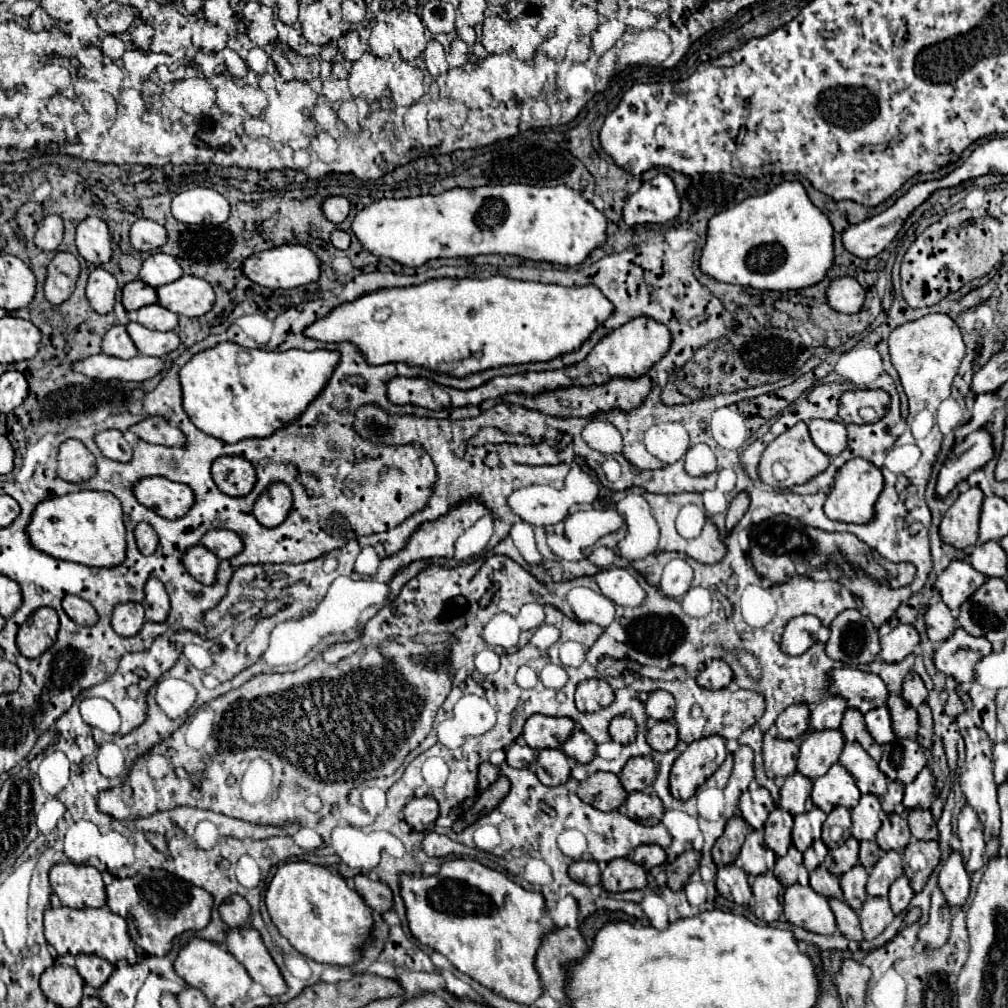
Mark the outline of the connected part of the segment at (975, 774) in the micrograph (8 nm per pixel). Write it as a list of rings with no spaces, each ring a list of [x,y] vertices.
[[[976,727],[964,729],[964,741],[966,741],[966,765],[960,775],[962,793],[966,797],[966,803],[972,805],[972,809],[976,809],[976,815],[980,817],[984,833],[988,837],[998,837],[1000,807],[996,801],[996,785],[994,785],[994,777],[992,777],[992,745],[994,743],[988,739],[988,735],[982,729],[976,729]]]

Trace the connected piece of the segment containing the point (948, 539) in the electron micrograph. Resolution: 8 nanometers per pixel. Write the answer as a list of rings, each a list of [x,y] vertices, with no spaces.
[[[968,487],[960,493],[954,505],[944,513],[940,523],[940,537],[944,543],[956,549],[976,545],[982,499],[984,495],[978,487]]]

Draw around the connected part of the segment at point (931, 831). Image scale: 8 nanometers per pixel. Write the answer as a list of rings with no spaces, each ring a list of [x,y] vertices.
[[[924,809],[908,811],[908,825],[910,825],[910,831],[912,831],[912,835],[916,839],[930,841],[930,839],[938,839],[940,837],[936,821],[934,821],[930,811],[924,811]]]

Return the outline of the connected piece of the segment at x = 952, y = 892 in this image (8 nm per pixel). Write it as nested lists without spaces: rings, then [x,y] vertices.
[[[952,853],[948,857],[948,861],[944,863],[944,867],[940,869],[938,887],[944,893],[944,897],[946,897],[950,907],[958,907],[960,909],[964,905],[964,901],[968,899],[970,875],[964,869],[960,853]]]

